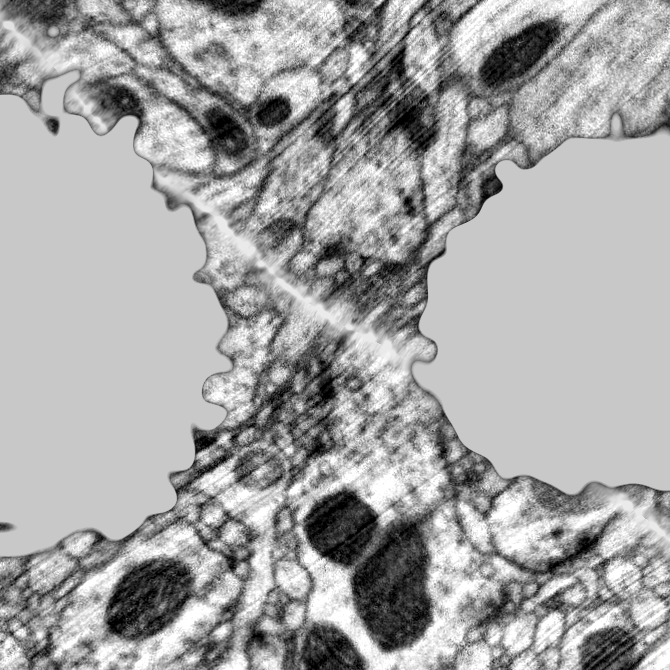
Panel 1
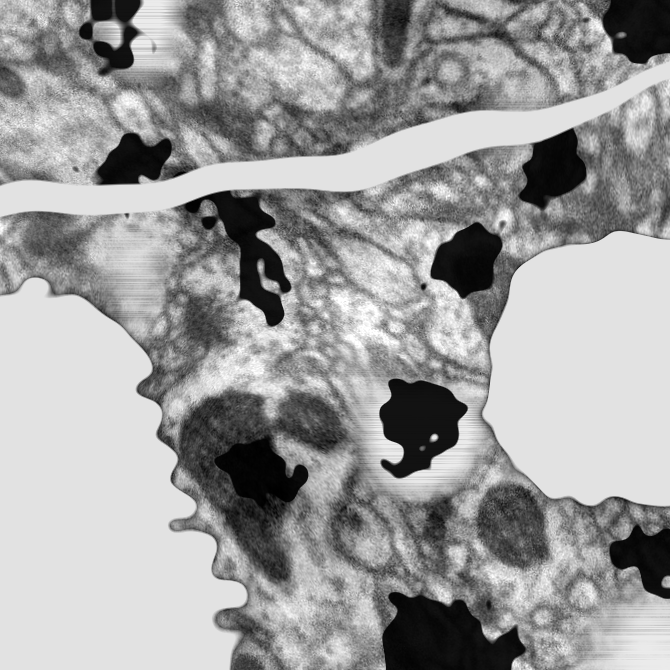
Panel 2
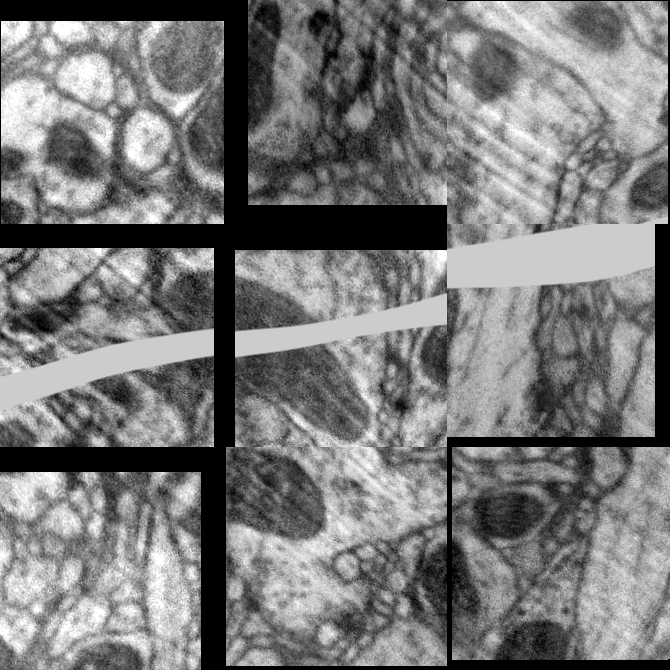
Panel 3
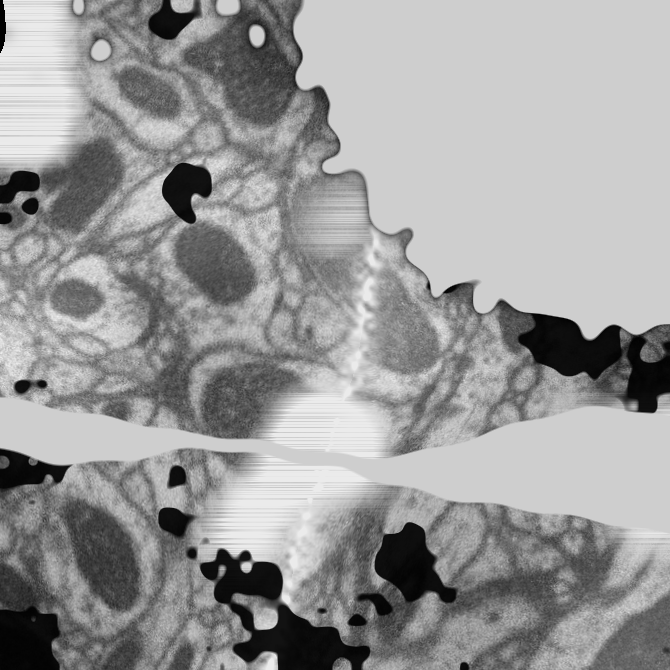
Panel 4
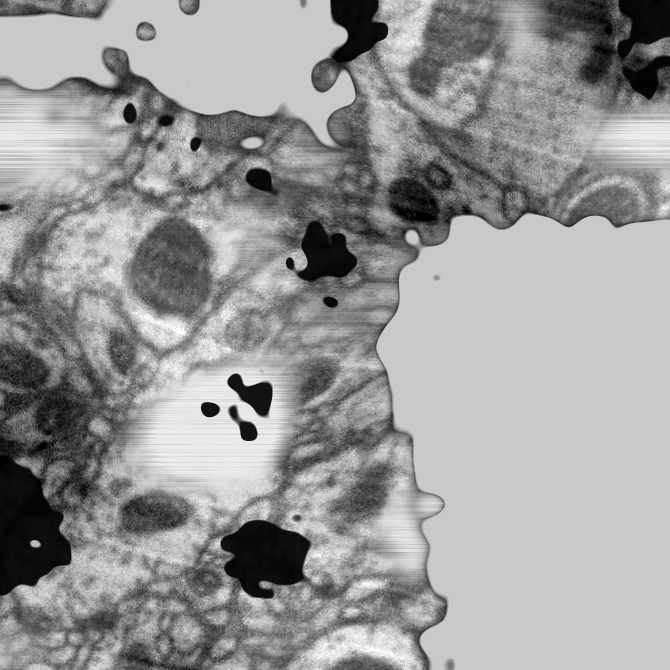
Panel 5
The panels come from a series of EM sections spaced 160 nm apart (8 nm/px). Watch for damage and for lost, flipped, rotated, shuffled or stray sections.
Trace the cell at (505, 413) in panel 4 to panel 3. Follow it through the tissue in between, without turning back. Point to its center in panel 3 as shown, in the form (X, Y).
(541, 472)

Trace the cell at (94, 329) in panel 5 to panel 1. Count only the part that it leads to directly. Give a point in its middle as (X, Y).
(292, 582)

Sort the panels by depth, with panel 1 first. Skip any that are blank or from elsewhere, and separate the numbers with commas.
1, 2, 5, 3, 4

